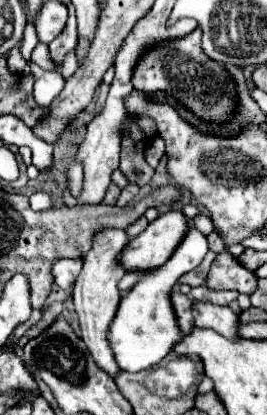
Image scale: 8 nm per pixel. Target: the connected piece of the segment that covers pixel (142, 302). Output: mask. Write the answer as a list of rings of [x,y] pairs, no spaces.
[[[191,226],[191,230],[187,232],[187,240],[183,240],[177,246],[175,254],[161,268],[143,276],[131,288],[131,292],[121,298],[117,316],[109,330],[111,348],[113,348],[115,360],[121,370],[127,370],[127,372],[149,370],[149,368],[157,366],[171,352],[171,346],[179,340],[181,334],[179,334],[179,328],[175,322],[173,306],[169,306],[169,292],[181,274],[185,274],[201,264],[207,250],[209,250],[207,238],[195,226]]]

